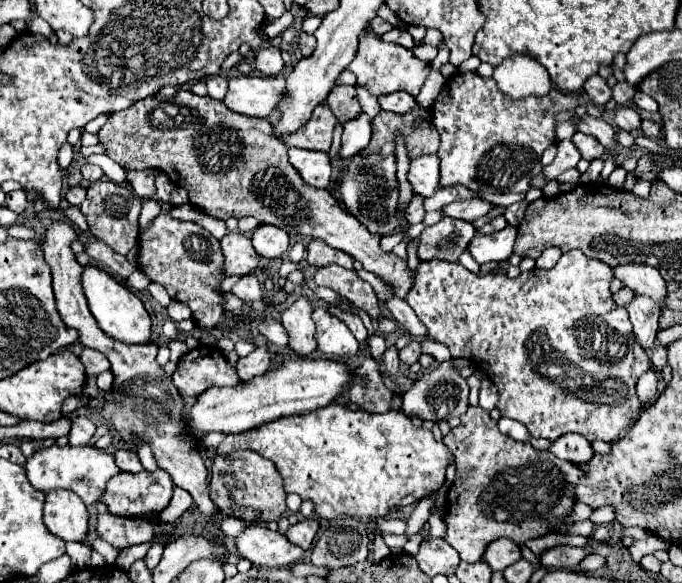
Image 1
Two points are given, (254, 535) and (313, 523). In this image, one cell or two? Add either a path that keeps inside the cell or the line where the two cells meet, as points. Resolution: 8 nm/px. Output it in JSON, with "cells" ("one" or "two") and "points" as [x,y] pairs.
{"cells":"two","points":[[286,534],[289,542],[295,543],[297,546],[303,548],[303,550],[306,550],[308,553]]}

